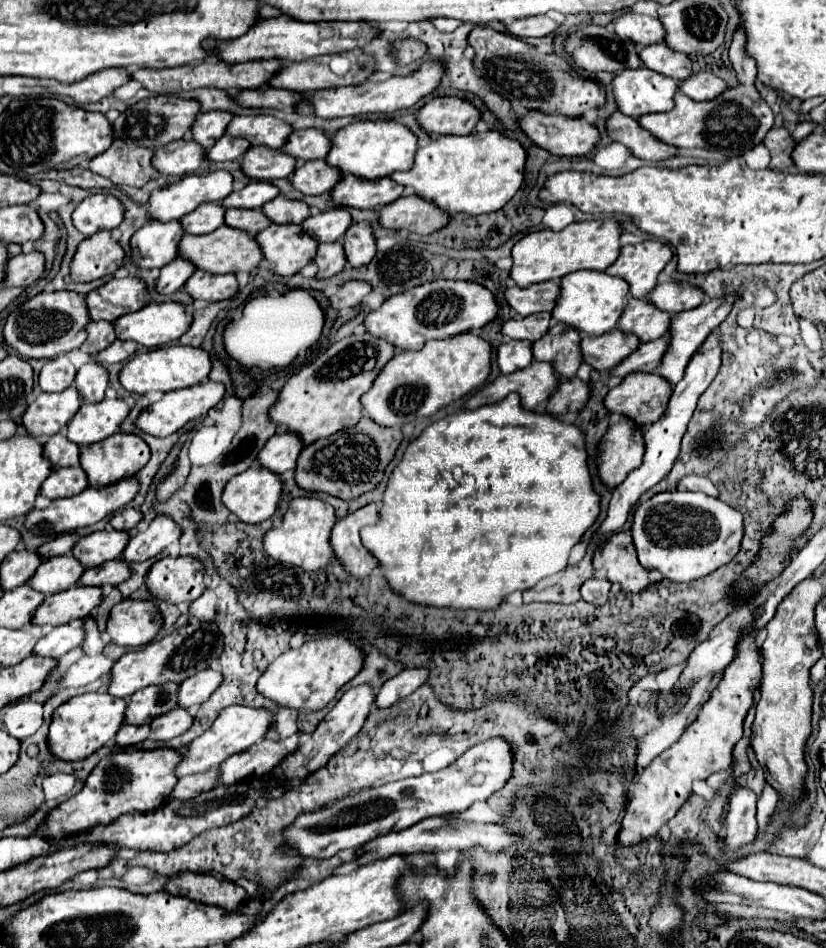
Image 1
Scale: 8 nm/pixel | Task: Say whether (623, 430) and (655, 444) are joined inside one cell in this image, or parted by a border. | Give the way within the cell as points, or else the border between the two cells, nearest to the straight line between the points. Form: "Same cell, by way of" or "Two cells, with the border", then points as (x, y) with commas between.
Two cells, with the border (613, 490), (619, 487), (626, 480), (626, 477), (634, 469), (638, 469), (644, 462), (644, 427)

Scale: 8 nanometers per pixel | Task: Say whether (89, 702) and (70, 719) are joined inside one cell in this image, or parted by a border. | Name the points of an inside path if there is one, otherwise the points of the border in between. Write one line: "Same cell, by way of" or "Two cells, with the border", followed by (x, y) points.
Same cell, by way of (79, 706)

